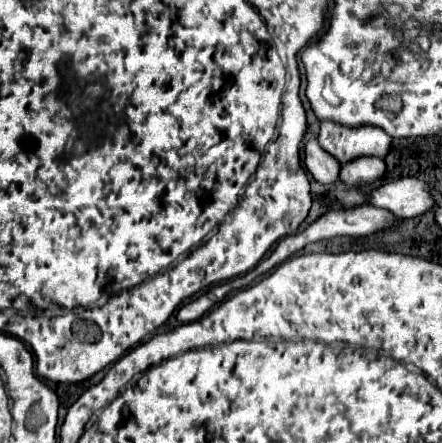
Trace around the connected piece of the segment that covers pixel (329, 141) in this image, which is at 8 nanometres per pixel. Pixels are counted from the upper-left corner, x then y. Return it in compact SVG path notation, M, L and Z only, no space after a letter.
M322 122L318 144L328 154L332 154L340 164L346 164L362 156L386 158L392 148L392 138L388 138L384 130L374 126L346 128L346 126L336 126L332 122Z

